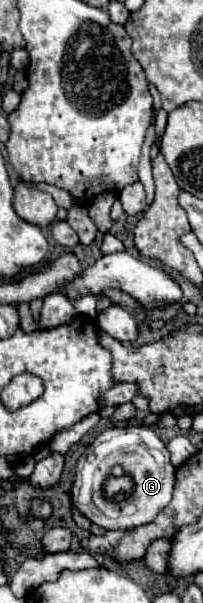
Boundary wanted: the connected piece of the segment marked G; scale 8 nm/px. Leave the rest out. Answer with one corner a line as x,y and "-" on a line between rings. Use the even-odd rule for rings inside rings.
126,426
126,428
108,428
104,430
92,444
90,452
96,454
96,448
104,442
110,442
114,438
126,438
124,448
110,452
102,456
102,462
98,464
98,470
94,472
94,490
92,490
92,502
90,504
78,504
78,498
72,496
72,502
76,508
88,516
94,524
106,528
106,530
130,530
142,524
152,522
156,514
170,502
172,498
172,486
174,486
174,474
176,468
170,464
170,454
166,450
166,444
160,440
160,436
154,432
152,426
-
158,452
158,460
154,456
-
120,466
124,476
128,478
130,486
120,492
108,492
106,480
112,476
112,468
-
76,498
76,500
74,500

